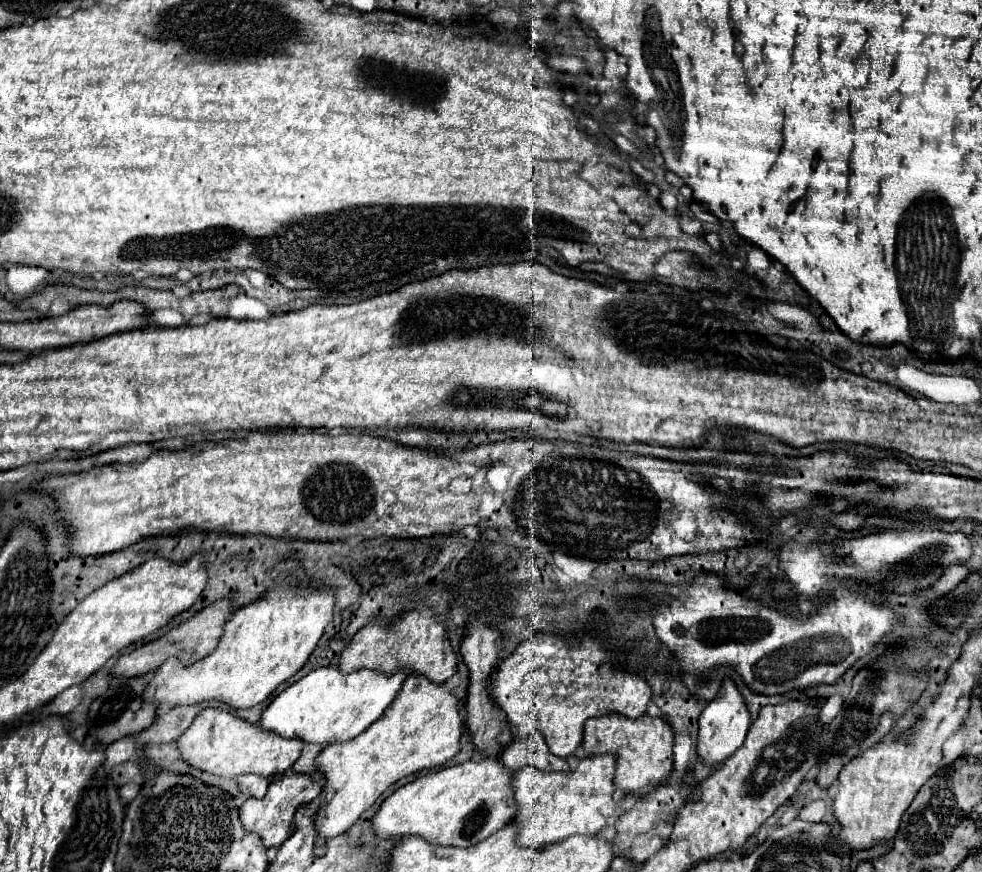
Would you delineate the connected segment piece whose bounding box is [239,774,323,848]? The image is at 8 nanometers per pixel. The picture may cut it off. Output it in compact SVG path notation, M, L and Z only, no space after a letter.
M307 774L283 776L281 780L275 780L269 784L265 798L261 798L261 800L247 798L243 802L243 806L239 808L239 820L247 832L257 834L261 838L265 848L277 848L293 832L293 816L299 810L299 806L313 802L321 794L321 790L323 790L323 780L315 782Z

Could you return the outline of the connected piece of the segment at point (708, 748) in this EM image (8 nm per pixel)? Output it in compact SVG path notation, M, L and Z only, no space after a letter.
M725 680L717 700L707 704L707 708L699 716L697 756L701 758L701 762L705 762L705 766L709 766L709 768L715 768L723 760L731 758L735 754L735 750L741 748L741 744L745 742L745 734L749 730L749 724L751 724L751 716L749 716L749 710L745 706L737 686L731 680Z

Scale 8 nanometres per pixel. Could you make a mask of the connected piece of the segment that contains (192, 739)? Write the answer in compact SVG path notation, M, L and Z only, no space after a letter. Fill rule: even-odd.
M205 708L195 722L177 738L179 758L193 768L211 772L225 778L237 778L243 774L257 774L273 778L287 772L301 754L303 742L291 738L277 738L277 734L265 734L259 726L253 726L225 710Z

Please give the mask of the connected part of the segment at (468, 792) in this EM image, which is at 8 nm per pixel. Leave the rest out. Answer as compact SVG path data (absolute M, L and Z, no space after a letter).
M497 758L469 760L451 768L427 772L383 800L373 818L373 832L379 838L421 836L439 846L473 846L513 820L517 804L513 802L509 778L511 772Z

